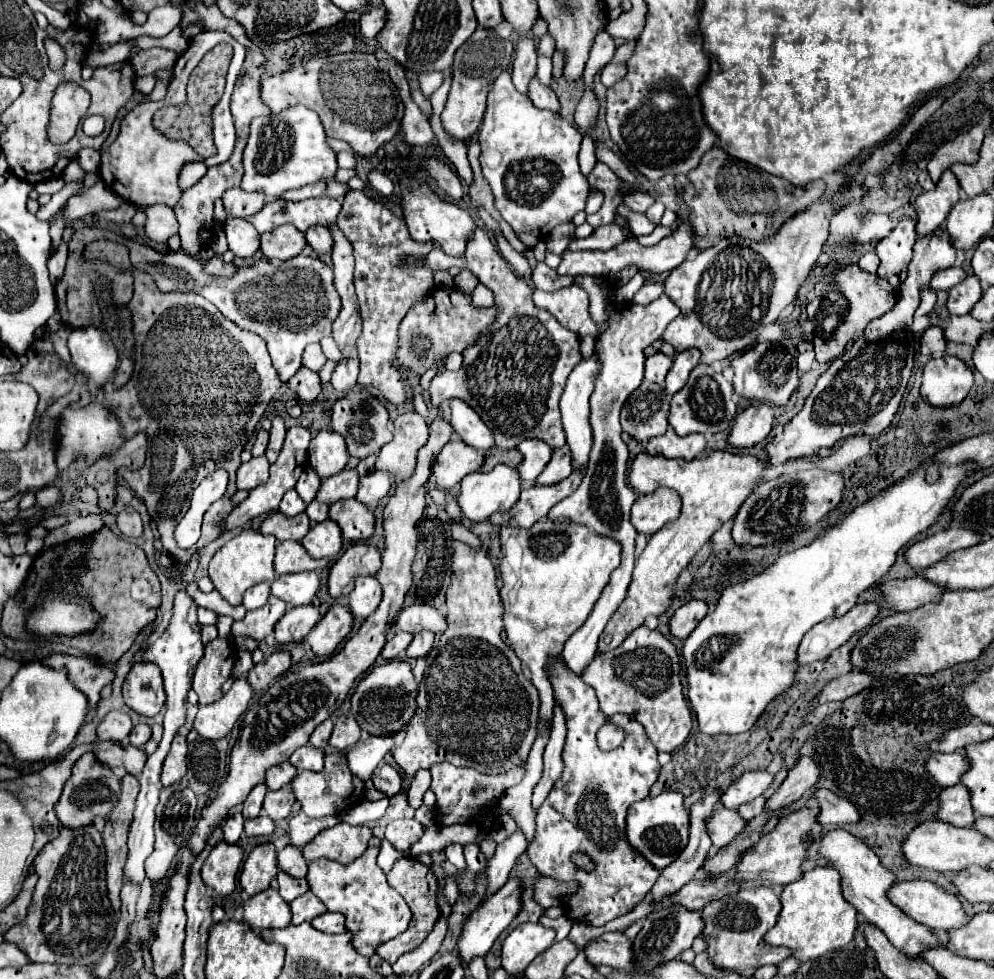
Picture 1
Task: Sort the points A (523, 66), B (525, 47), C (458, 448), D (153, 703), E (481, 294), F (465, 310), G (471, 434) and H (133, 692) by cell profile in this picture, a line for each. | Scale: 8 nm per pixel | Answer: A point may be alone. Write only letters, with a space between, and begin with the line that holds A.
A B
C
D H
E
F
G

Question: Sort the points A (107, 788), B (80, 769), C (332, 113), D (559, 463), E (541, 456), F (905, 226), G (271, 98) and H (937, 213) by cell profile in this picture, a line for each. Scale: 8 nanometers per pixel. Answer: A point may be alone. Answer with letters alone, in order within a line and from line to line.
A B
C G
D
E
F
H

